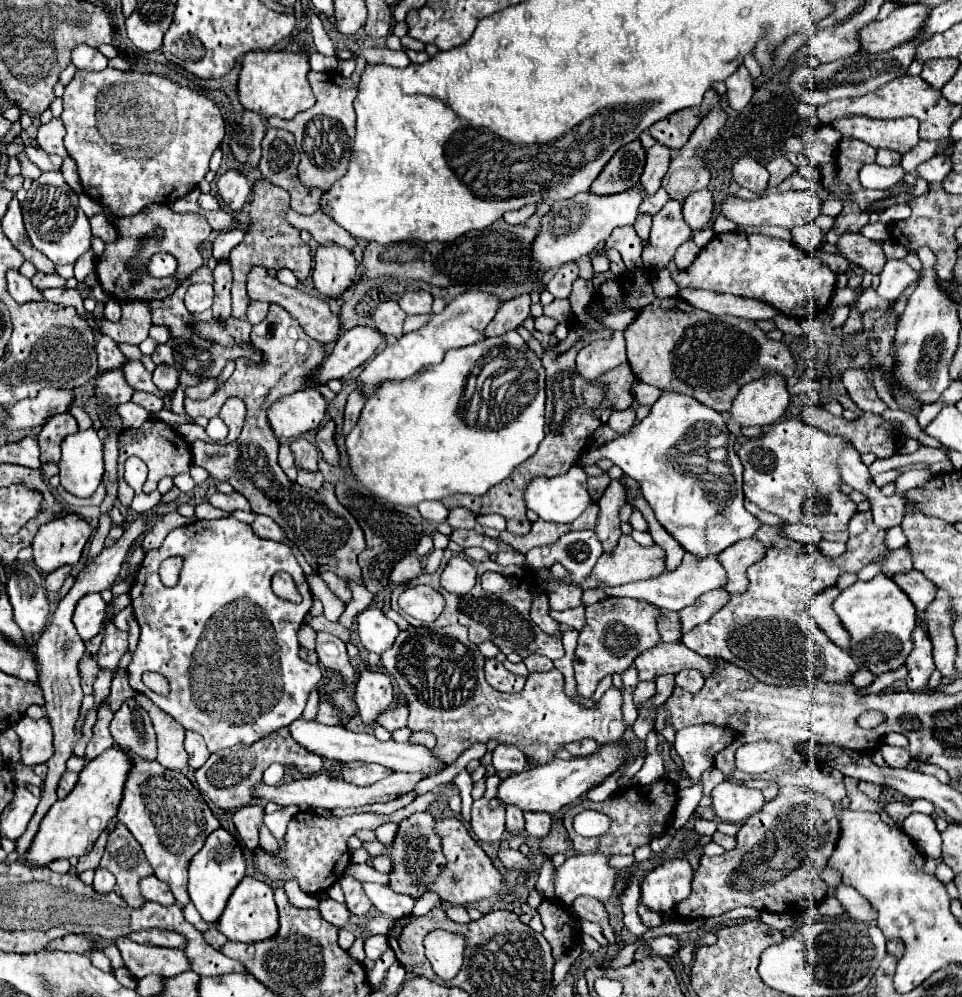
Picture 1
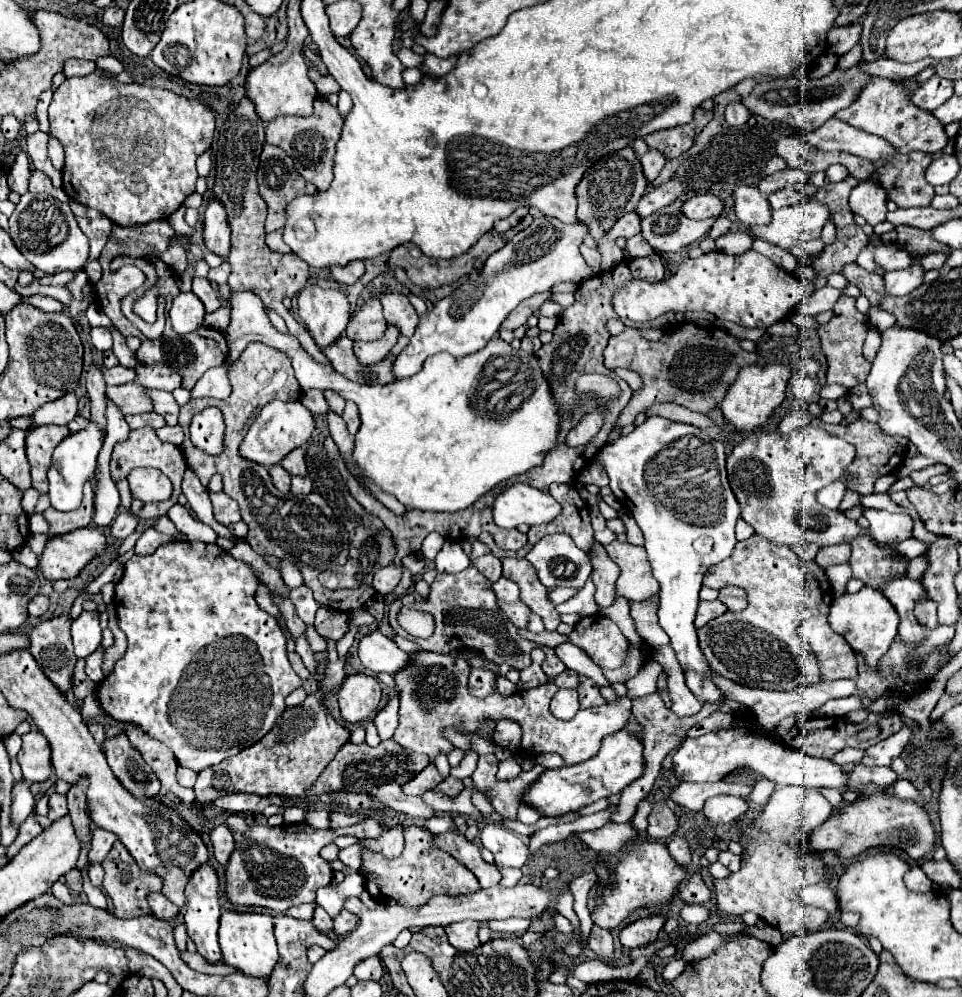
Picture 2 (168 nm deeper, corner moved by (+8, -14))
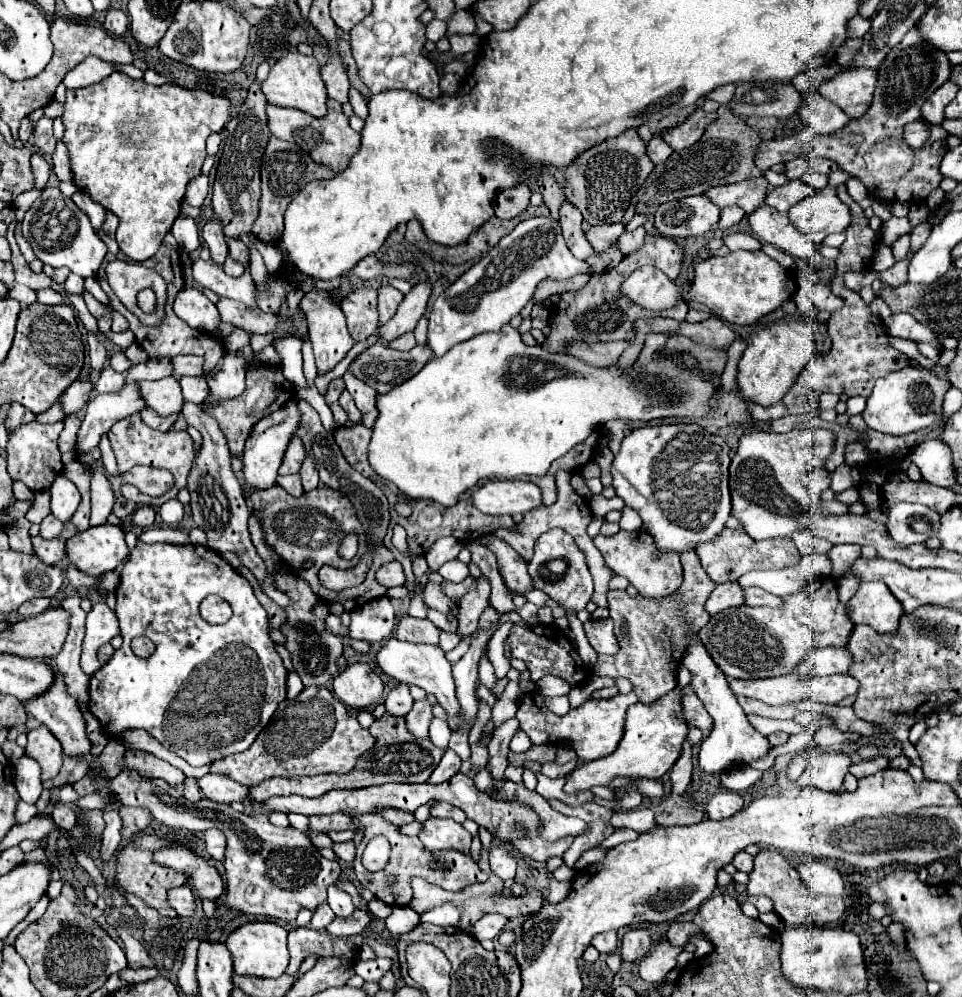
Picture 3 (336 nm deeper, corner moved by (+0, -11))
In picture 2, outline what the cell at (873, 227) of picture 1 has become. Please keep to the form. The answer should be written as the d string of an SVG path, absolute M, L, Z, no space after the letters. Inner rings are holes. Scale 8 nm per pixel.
M869 243L869 245L865 247L865 251L861 251L861 255L857 257L857 265L859 265L861 269L865 269L867 273L875 273L875 269L877 269L877 265L875 265L875 261L873 261L873 251L875 251L875 245Z

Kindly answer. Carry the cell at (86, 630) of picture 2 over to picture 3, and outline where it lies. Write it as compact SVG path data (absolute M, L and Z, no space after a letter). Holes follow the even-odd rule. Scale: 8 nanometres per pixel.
M105 600L95 602L93 610L87 614L83 654L81 654L81 670L87 676L93 676L101 668L101 662L97 658L97 650L117 634L119 634L119 624L117 624L115 612L109 610Z

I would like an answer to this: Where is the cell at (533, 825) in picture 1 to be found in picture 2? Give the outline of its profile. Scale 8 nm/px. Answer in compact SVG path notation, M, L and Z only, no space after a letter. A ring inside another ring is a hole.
M521 803L521 807L519 807L519 815L517 815L517 819L519 819L521 823L535 823L539 817L541 817L541 813L539 813L537 809L533 809L533 807Z

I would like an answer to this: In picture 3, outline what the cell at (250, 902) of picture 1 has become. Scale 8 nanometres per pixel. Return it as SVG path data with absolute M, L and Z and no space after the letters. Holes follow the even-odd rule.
M247 922L243 926L239 926L237 930L233 930L229 936L227 936L227 948L233 956L233 970L235 974L249 974L249 976L261 976L261 978L279 978L285 968L287 968L287 962L289 962L289 952L287 952L287 930L277 924L277 922Z

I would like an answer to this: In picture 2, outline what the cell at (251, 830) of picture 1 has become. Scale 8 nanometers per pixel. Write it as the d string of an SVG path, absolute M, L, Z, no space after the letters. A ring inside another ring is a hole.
M215 825L209 833L213 857L217 863L229 861L229 851L233 851L233 835L229 835L229 829L225 825Z

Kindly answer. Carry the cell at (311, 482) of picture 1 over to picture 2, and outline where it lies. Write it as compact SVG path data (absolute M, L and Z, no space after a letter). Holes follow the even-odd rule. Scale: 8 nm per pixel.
M293 477L291 493L295 495L307 495L311 491L311 479L309 477Z

